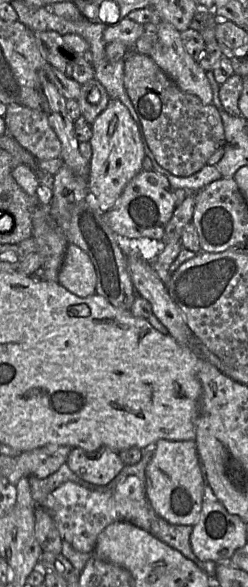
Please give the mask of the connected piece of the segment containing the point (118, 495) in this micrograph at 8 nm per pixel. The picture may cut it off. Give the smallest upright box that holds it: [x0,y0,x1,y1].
[36,475,156,554]

